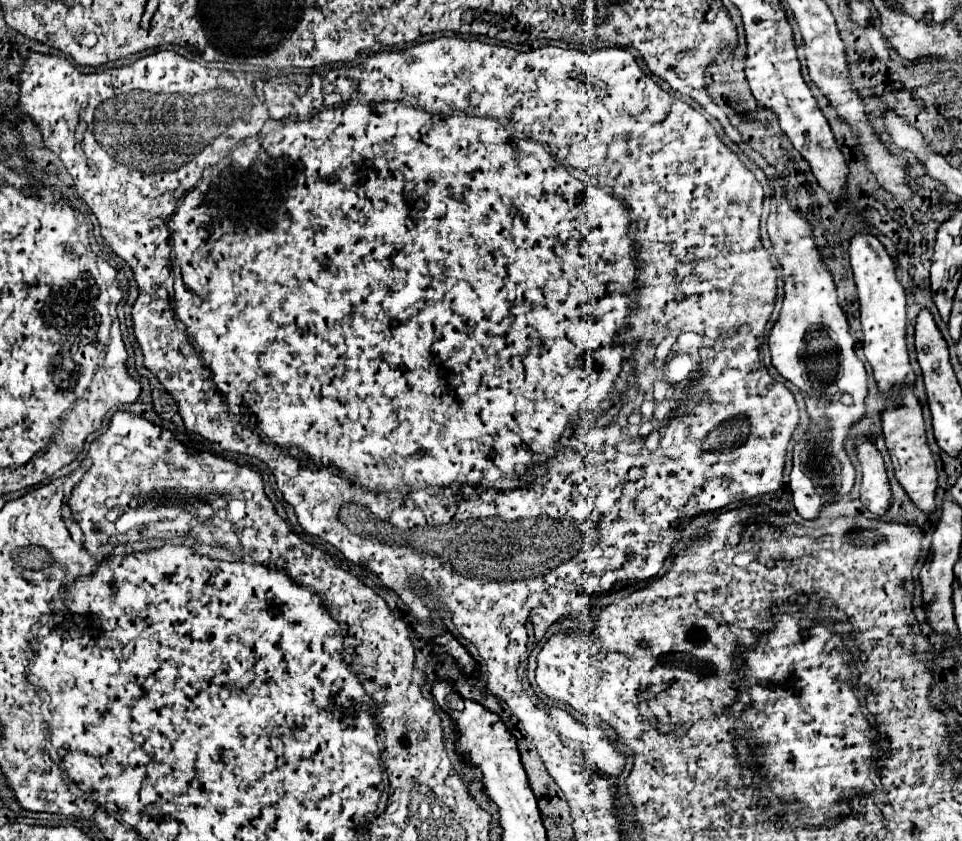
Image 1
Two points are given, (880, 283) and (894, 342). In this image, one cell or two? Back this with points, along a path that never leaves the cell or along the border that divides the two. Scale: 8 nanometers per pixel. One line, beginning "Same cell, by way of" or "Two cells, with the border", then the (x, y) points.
Same cell, by way of (880, 313)

